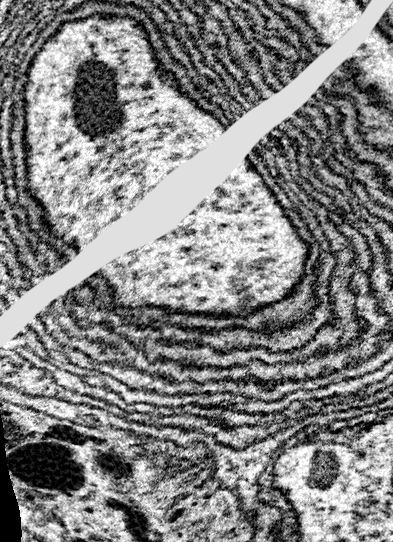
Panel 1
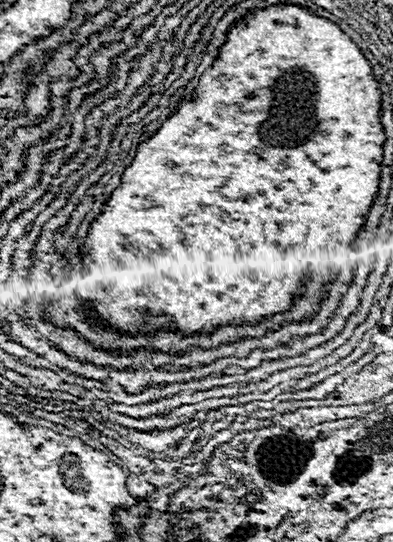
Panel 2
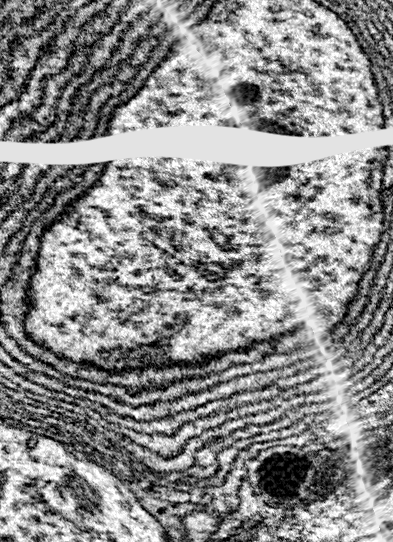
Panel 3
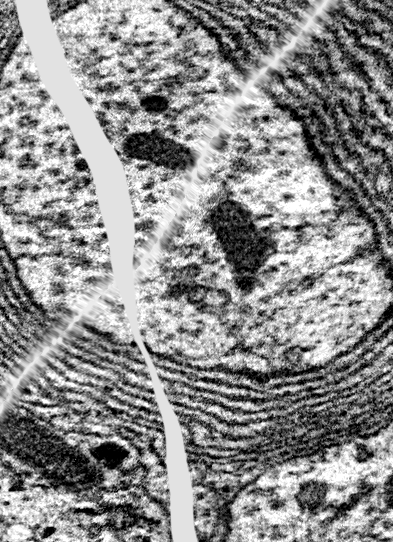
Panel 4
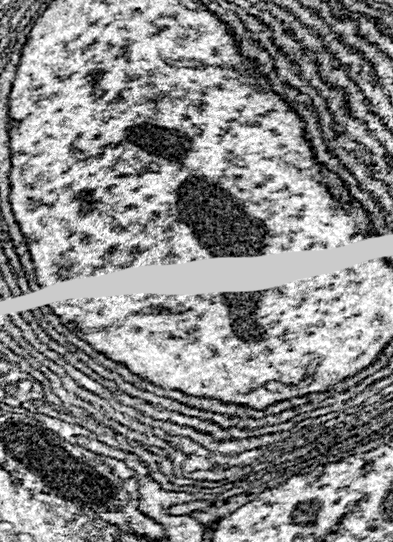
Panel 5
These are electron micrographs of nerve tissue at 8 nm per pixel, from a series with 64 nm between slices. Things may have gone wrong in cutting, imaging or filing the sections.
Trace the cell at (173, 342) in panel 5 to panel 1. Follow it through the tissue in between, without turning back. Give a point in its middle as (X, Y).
(146, 180)

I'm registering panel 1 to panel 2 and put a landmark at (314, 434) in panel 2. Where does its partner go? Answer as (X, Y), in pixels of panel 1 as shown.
(81, 439)

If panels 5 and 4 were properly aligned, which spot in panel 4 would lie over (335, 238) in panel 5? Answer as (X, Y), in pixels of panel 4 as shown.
(349, 247)

